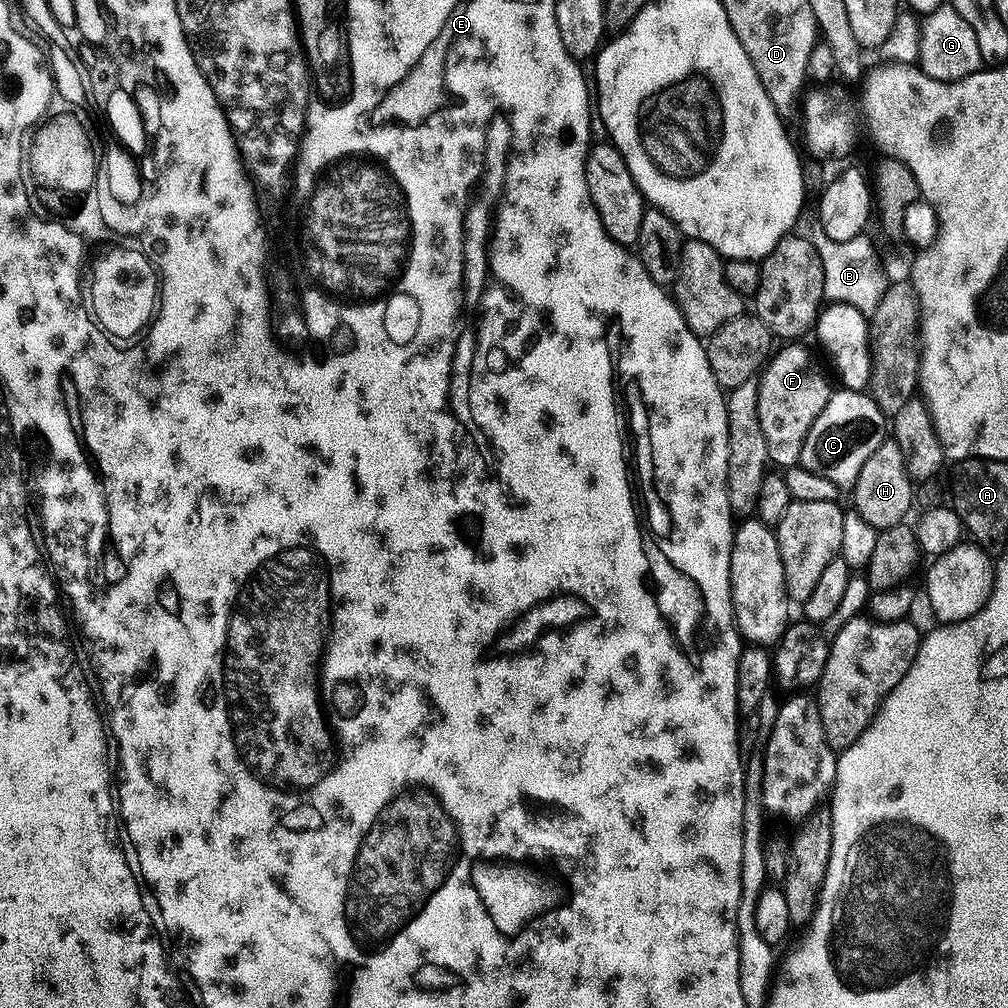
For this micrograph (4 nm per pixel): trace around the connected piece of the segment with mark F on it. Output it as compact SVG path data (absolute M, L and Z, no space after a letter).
M785 343L783 345L785 348L771 357L758 376L758 414L762 422L762 434L766 434L769 461L780 470L799 465L806 434L810 434L810 426L814 426L814 418L822 414L826 402L834 391L833 385L828 385L823 370L812 361L811 354L803 348L802 344Z

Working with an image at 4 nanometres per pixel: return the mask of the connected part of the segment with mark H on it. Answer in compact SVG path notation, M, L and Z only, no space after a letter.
M885 438L882 446L878 446L870 458L866 458L866 466L862 466L851 492L852 500L856 503L853 504L855 512L877 530L893 528L909 519L907 516L912 504L914 508L914 481L908 474L908 463L904 461L898 441Z

